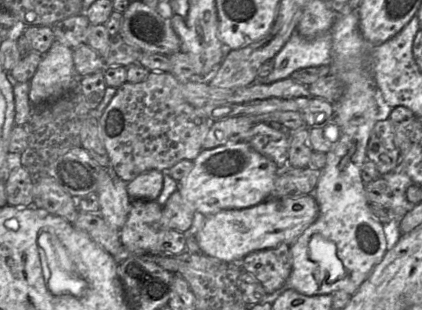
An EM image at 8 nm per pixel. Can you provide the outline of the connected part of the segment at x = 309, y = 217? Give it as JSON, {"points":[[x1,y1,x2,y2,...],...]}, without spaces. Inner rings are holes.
{"points":[[312,194,299,197,269,198,260,204,244,209,223,210,207,216,203,225,194,235,200,252,225,262,239,262,250,253,276,248,281,244,292,245,295,240,315,221,318,205]]}

